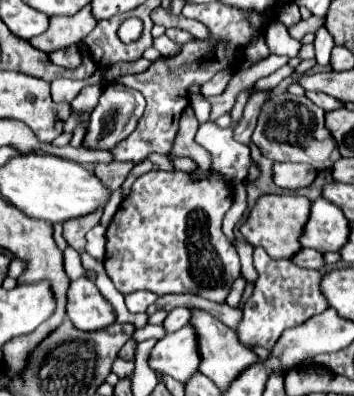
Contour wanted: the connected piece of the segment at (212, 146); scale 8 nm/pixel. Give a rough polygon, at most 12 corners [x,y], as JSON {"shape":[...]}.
{"shape":[[200,125],[196,141],[232,187],[246,181],[250,149],[232,127]]}

